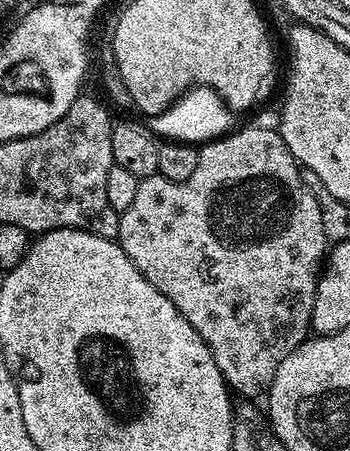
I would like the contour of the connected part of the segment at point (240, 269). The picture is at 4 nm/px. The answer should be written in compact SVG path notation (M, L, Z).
M244 127L241 131L233 130L224 134L220 138L205 142L200 147L198 157L198 169L194 169L191 177L186 177L186 181L175 183L166 181L159 173L152 175L149 179L141 179L138 185L138 194L135 195L130 209L126 209L119 216L119 236L120 248L134 261L138 273L162 293L194 325L198 337L206 341L218 369L222 373L224 382L237 396L240 395L260 395L263 396L271 387L274 381L274 373L278 373L278 365L298 349L298 345L309 338L312 325L312 310L314 309L314 297L316 296L316 280L322 270L322 264L326 258L326 248L329 246L328 239L324 236L324 226L322 225L322 209L306 189L306 185L300 176L302 168L297 163L290 149L286 149L286 141L282 141L279 130L268 127Z

